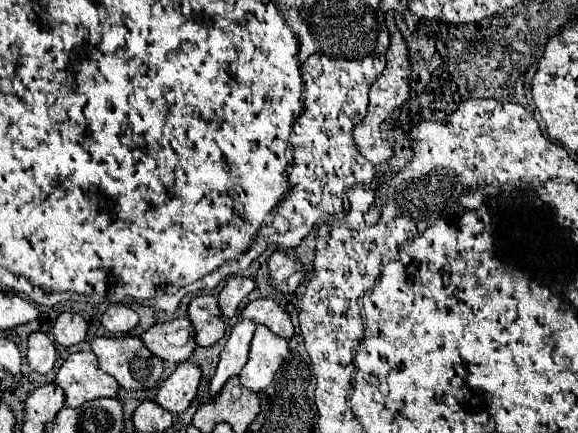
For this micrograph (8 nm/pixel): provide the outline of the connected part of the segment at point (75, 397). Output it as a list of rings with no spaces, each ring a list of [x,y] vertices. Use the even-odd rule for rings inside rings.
[[[93,352],[71,354],[59,368],[55,384],[65,392],[67,406],[81,406],[97,398],[115,398],[119,394],[119,384],[111,374],[99,368],[97,356]]]

